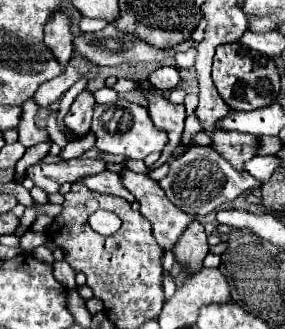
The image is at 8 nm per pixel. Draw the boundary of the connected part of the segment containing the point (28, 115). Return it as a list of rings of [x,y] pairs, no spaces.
[[[30,98],[30,102],[24,102],[24,106],[22,106],[22,120],[18,124],[18,132],[20,132],[20,144],[26,146],[26,148],[41,142],[53,143],[46,130],[36,126],[35,116],[37,112],[38,106],[32,102],[32,98]]]

